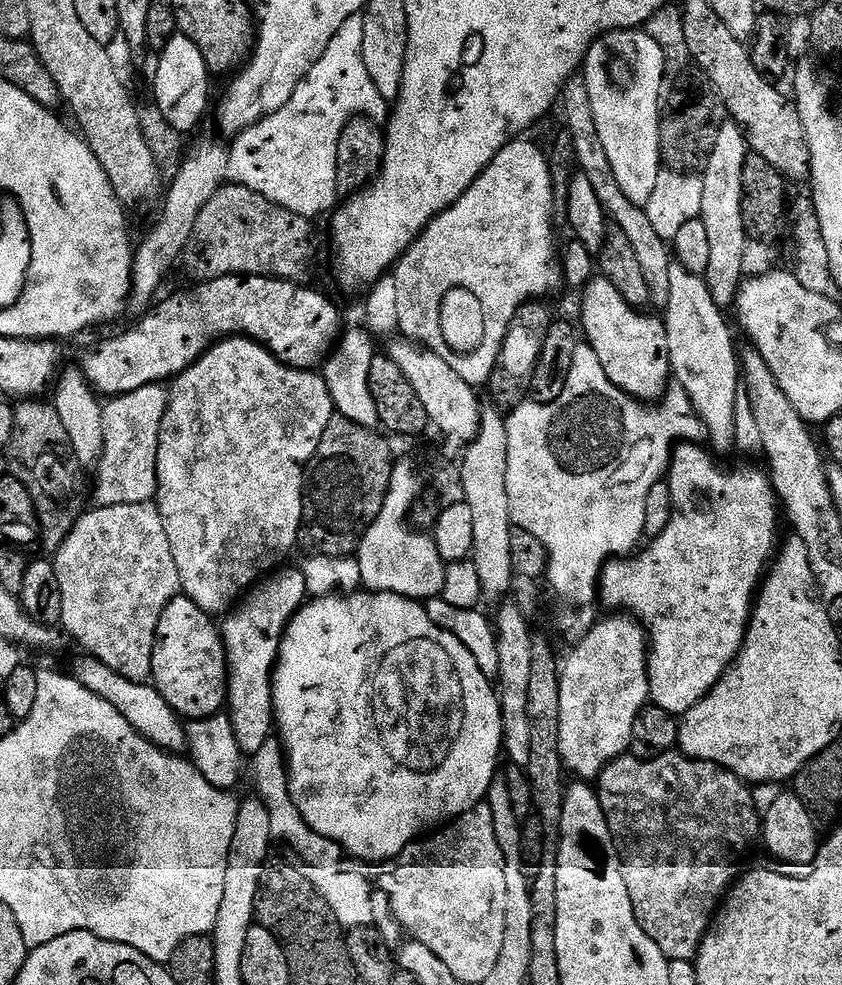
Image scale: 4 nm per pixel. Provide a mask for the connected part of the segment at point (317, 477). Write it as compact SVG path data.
M339 414L333 415L330 426L326 426L322 442L318 442L318 450L306 468L305 521L302 525L303 543L313 544L321 557L351 557L359 549L360 537L378 518L390 490L394 467L392 448L387 440L389 437L384 436Z

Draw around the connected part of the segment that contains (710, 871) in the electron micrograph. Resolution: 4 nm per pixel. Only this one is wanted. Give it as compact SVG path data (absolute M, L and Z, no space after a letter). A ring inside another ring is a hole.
M669 750L651 758L653 760L643 760L640 756L633 754L623 754L617 756L615 760L605 764L598 777L598 791L600 794L600 805L606 814L606 820L612 831L612 837L616 840L616 846L620 849L620 854L624 862L624 871L628 877L628 889L632 898L634 912L642 930L654 938L654 942L662 950L662 954L668 957L669 961L687 960L695 961L696 951L704 941L704 936L711 928L713 919L726 895L730 885L733 883L732 867L736 864L736 859L751 846L757 843L762 832L762 812L756 809L756 800L752 797L752 792L747 783L741 780L731 767L717 762L712 758L693 758L685 755L679 750Z

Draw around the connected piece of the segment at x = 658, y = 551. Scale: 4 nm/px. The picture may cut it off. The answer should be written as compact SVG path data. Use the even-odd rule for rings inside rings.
M683 442L677 443L673 447L672 462L666 473L666 483L670 486L674 502L670 526L666 526L666 530L662 530L662 534L658 534L651 541L652 545L641 556L632 554L627 558L609 560L604 566L603 572L600 573L598 585L598 596L601 601L604 599L608 604L621 604L624 607L621 609L630 610L635 619L646 622L646 632L650 637L648 649L650 700L651 703L657 704L662 710L671 712L677 718L683 717L685 712L690 711L720 681L722 674L732 665L732 661L740 653L740 648L744 645L744 633L748 631L748 622L754 607L754 597L766 575L766 569L773 563L774 553L778 548L776 519L779 516L781 519L782 516L781 509L778 507L778 495L773 487L772 477L767 471L761 470L759 472L756 468L720 468L719 462L715 460L717 457L707 447L705 448L700 444L683 444Z

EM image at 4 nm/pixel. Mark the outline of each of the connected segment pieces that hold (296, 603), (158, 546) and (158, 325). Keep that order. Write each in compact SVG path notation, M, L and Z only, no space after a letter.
M277 567L256 581L242 599L223 617L222 639L228 655L228 699L226 714L232 719L234 738L241 753L254 754L274 732L272 674L280 657L280 639L288 622L304 607L309 595L306 578L299 567Z
M155 503L93 509L81 514L64 545L54 553L60 592L58 612L60 608L65 630L87 655L98 657L131 681L145 683L152 675L157 624L166 605L181 591L177 564Z
M223 275L222 278L201 281L195 286L192 290L178 292L157 301L124 334L104 341L85 354L80 362L81 371L99 395L111 398L133 392L144 385L175 379L190 365L195 364L217 340L231 335L247 335L249 339L263 344L283 364L311 371L321 367L331 355L343 329L337 306L322 293L300 282L278 279L275 276Z

